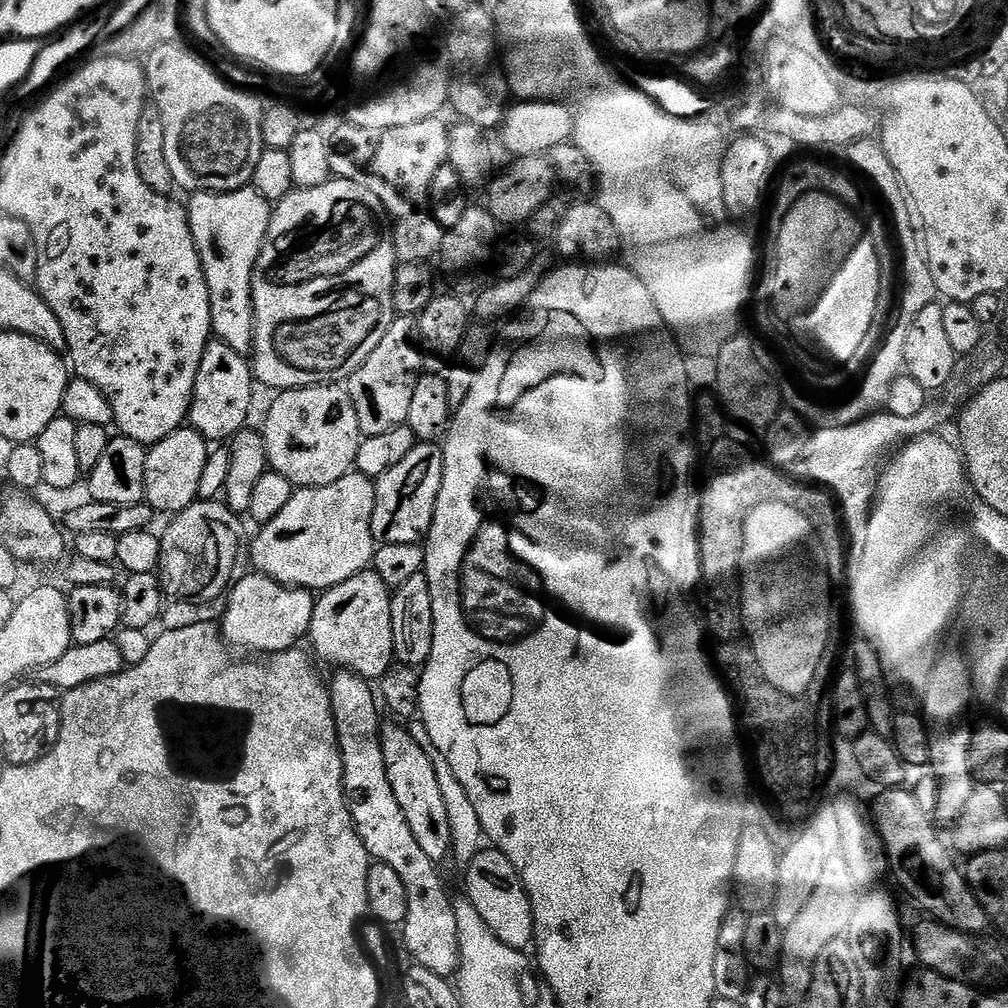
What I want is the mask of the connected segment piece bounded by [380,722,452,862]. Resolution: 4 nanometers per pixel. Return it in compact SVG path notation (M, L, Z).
M385 723L380 730L382 758L386 760L386 778L390 778L390 787L394 790L394 798L402 809L402 815L410 825L410 834L422 846L426 858L434 862L449 859L452 851L452 835L450 834L450 818L446 818L446 802L442 798L442 790L438 786L438 774L434 774L434 762L431 755L422 746L418 746L416 736L403 728L403 723Z

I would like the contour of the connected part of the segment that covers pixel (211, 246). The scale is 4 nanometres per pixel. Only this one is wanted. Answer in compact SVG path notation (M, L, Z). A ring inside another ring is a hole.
M255 186L233 192L194 192L187 199L190 234L210 290L213 337L230 346L230 350L248 356L252 351L252 271L272 217L273 205Z

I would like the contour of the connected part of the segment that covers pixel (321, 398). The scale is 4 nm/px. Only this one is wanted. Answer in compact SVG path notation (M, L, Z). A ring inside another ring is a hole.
M315 384L309 388L289 388L281 391L280 396L268 408L268 417L264 420L264 428L262 427L262 435L264 437L264 454L268 458L268 468L273 472L282 474L282 478L286 478L296 488L321 488L322 486L330 486L334 482L338 482L338 478L342 478L346 473L353 471L356 466L356 455L358 454L358 446L362 439L360 427L358 426L358 414L354 414L354 406L350 402L347 391L343 387L336 384Z

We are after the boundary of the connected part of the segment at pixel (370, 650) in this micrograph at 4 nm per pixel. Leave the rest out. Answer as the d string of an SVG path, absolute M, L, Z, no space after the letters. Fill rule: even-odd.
M371 570L354 574L354 578L319 593L306 637L307 643L312 643L315 659L321 665L333 664L333 669L353 672L369 682L381 680L394 664L391 605L392 592Z

